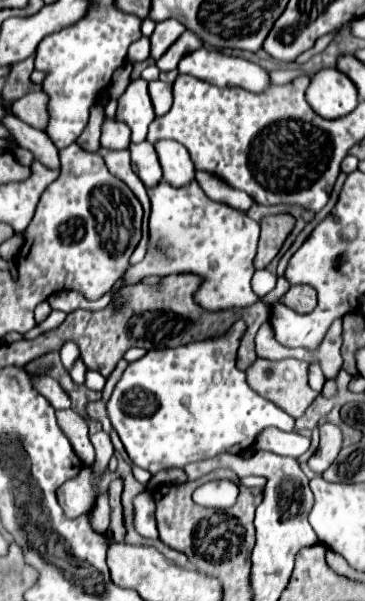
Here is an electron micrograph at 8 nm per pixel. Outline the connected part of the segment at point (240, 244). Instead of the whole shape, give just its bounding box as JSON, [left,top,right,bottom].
[130,181,260,309]

